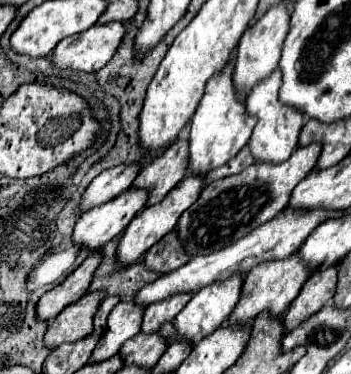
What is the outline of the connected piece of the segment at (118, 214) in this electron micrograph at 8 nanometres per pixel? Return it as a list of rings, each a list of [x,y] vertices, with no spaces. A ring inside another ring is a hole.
[[[126,190],[114,200],[84,212],[72,232],[72,242],[86,250],[98,250],[110,240],[118,240],[130,220],[144,208],[146,192]]]

